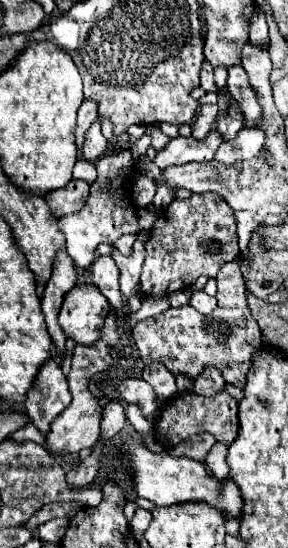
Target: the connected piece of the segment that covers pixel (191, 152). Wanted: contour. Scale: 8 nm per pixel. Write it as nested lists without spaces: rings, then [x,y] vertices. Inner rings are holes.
[[[211,130],[205,140],[195,140],[193,136],[183,138],[171,138],[169,144],[157,152],[155,164],[159,168],[169,168],[169,166],[181,166],[189,162],[209,162],[213,160],[217,148],[221,144],[221,136]]]

